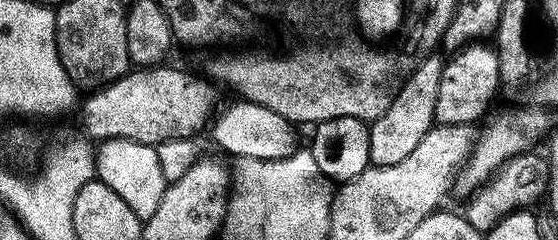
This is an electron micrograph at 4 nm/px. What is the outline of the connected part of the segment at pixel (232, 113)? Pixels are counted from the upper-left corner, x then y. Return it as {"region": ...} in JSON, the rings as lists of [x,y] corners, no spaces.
{"region":[[[234,98],[231,104],[224,104],[217,109],[208,131],[210,130],[211,138],[220,147],[232,152],[234,157],[248,160],[279,160],[290,157],[297,151],[295,125],[283,115],[276,114],[266,106],[241,98]]]}

